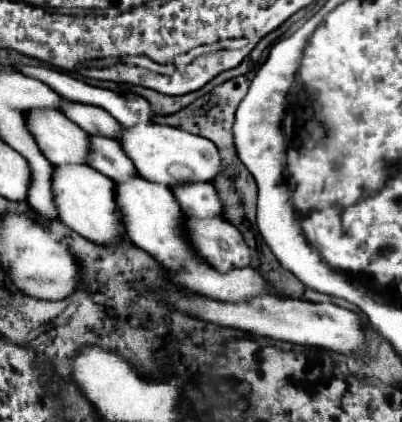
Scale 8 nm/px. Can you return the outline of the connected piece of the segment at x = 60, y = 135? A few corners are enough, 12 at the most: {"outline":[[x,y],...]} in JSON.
{"outline":[[64,113],[28,125],[54,165],[88,165],[90,135]]}

